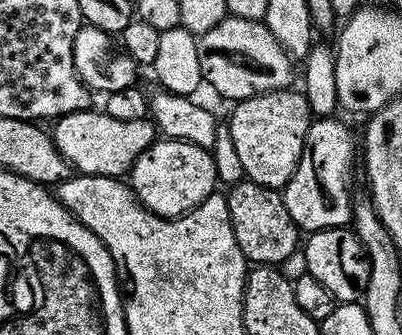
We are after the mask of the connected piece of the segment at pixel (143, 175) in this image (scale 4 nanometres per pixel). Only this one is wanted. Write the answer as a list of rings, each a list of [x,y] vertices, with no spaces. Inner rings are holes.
[[[158,138],[134,161],[127,174],[128,186],[132,187],[138,203],[151,213],[164,219],[186,215],[198,207],[207,196],[214,194],[219,180],[215,161],[208,150],[185,139]]]

